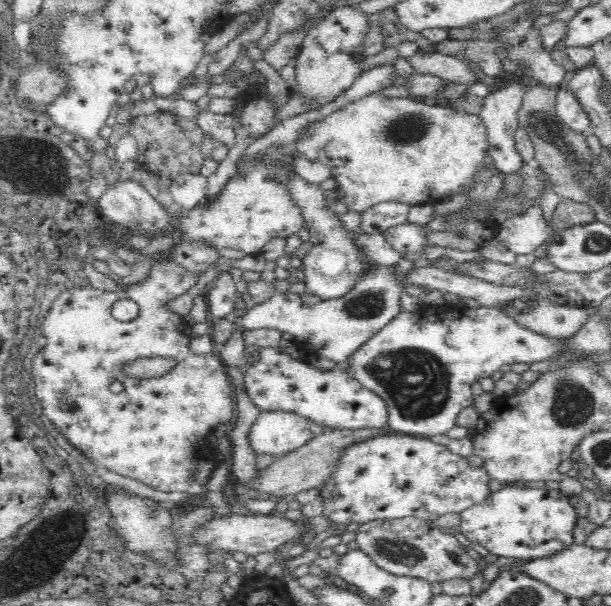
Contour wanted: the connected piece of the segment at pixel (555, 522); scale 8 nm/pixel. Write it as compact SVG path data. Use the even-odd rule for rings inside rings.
M509 484L497 492L489 494L488 498L480 504L467 508L460 513L461 533L472 542L481 544L489 550L491 557L507 560L534 560L538 557L549 557L558 554L564 548L574 543L574 525L578 520L576 510L570 504L569 496L560 489L550 489L542 484L516 487Z

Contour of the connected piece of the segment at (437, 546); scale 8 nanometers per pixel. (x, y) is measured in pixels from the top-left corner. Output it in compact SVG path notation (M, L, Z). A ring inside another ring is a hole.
M413 516L362 523L355 532L359 549L366 552L376 565L395 574L442 583L454 578L471 581L483 569L482 560L470 557L452 532L444 533L436 523Z

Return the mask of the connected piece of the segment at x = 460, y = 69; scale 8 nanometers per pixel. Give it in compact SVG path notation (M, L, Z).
M420 50L407 58L415 74L432 74L449 82L460 82L467 85L479 82L468 63L458 56L444 55Z

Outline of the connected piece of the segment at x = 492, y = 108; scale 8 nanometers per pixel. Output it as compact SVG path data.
M515 78L507 83L499 82L499 86L485 97L483 108L479 115L487 129L488 154L492 157L496 169L500 170L504 175L520 172L520 168L525 165L520 154L516 151L515 134L519 128L519 110L526 91L526 84L516 81Z

